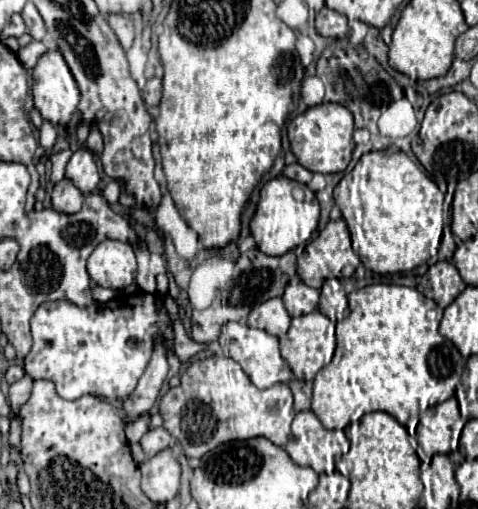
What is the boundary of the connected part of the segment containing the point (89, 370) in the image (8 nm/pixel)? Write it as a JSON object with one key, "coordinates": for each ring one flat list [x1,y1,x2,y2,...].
{"coordinates":[[136,293,118,301,116,307,92,303,80,309,68,301,52,301,38,307,32,317,34,345,24,359,32,379,50,379,62,399,74,401,82,395,104,399,126,399,142,377,154,347,154,337,164,333,174,345,174,333,166,311,158,311,158,297]]}

